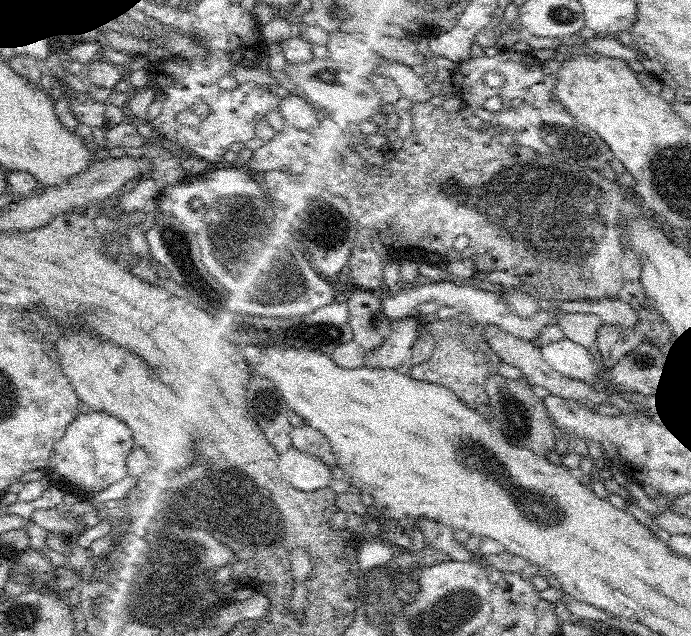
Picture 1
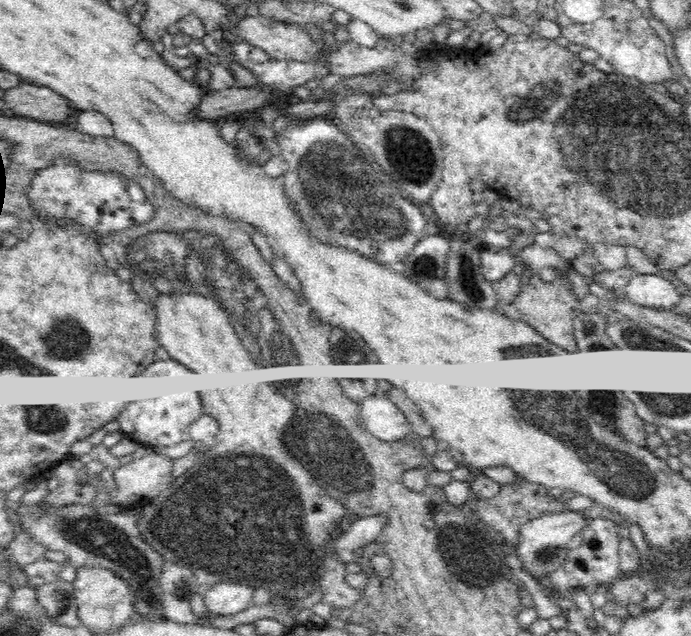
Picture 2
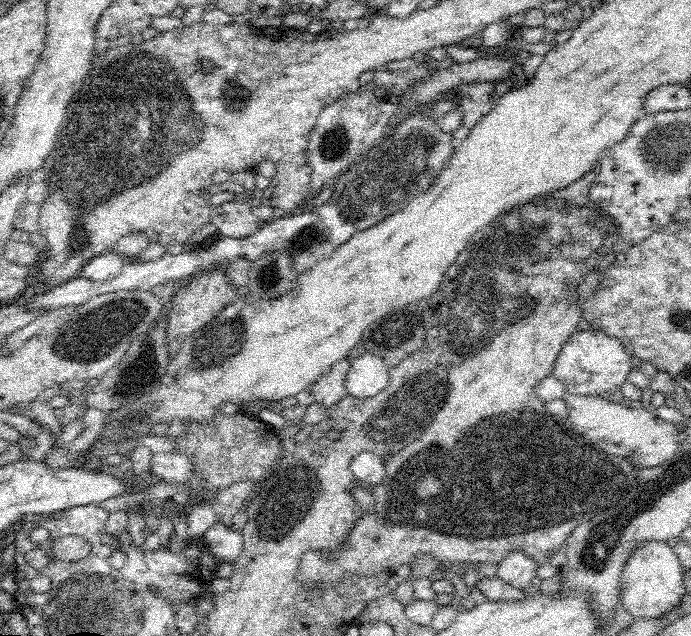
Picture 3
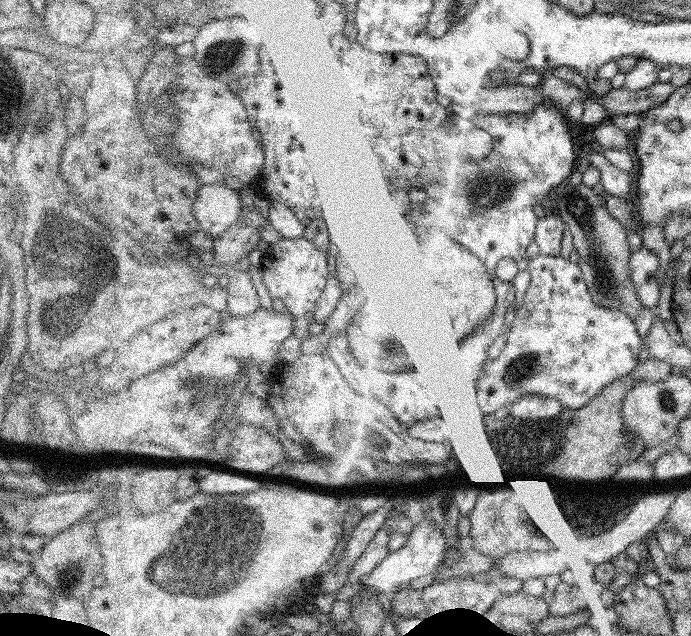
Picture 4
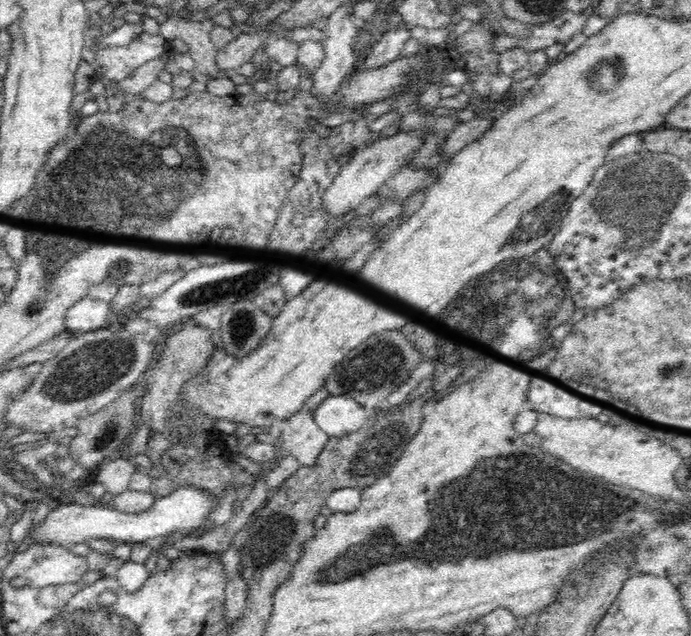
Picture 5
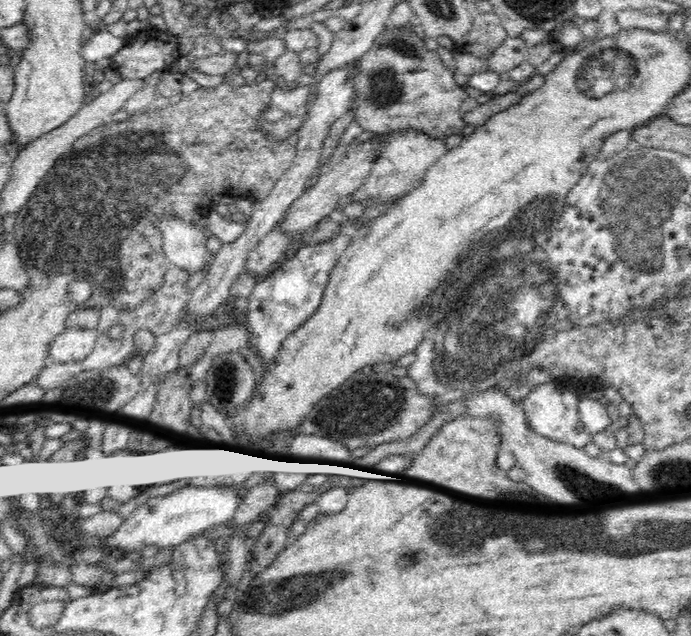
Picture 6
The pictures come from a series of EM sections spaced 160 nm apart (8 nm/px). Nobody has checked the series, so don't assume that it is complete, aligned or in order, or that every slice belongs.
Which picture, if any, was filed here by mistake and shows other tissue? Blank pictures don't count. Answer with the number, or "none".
4

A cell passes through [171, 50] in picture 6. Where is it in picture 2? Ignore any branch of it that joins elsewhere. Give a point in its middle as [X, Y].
[623, 38]

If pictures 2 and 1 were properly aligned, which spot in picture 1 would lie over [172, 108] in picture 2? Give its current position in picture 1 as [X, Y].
[95, 166]

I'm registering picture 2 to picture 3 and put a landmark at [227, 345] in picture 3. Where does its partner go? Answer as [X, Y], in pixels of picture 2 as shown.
[527, 396]

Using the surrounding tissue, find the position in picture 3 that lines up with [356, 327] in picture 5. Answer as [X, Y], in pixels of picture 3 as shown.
[372, 298]

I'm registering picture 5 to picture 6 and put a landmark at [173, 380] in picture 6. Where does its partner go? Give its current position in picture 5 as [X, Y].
[182, 344]

